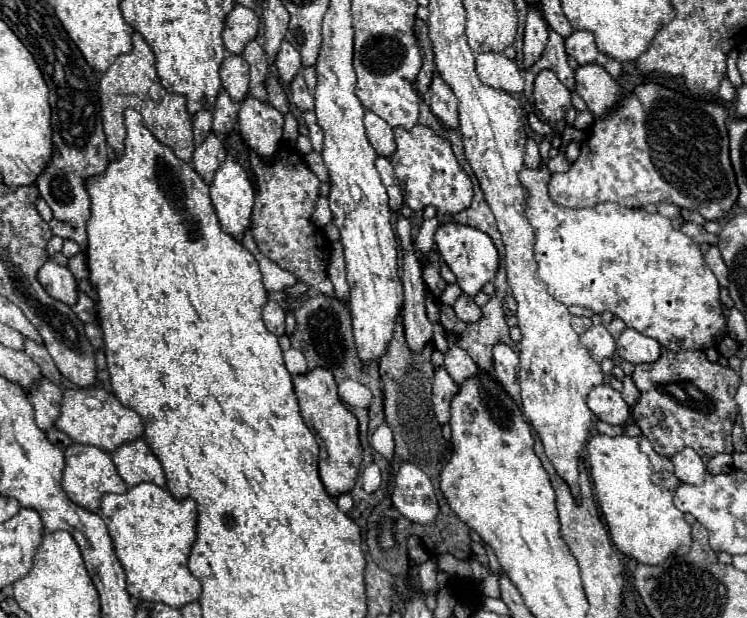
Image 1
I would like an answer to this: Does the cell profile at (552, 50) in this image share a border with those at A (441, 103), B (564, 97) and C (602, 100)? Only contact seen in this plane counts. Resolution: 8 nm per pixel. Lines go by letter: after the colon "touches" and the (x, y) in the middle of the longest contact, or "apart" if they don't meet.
A: apart
B: touches (556, 77)
C: touches (574, 80)

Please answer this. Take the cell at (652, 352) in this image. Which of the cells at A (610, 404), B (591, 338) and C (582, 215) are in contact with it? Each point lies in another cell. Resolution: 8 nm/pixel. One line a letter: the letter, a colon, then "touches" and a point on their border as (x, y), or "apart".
A: apart
B: touches (615, 348)
C: touches (646, 335)

